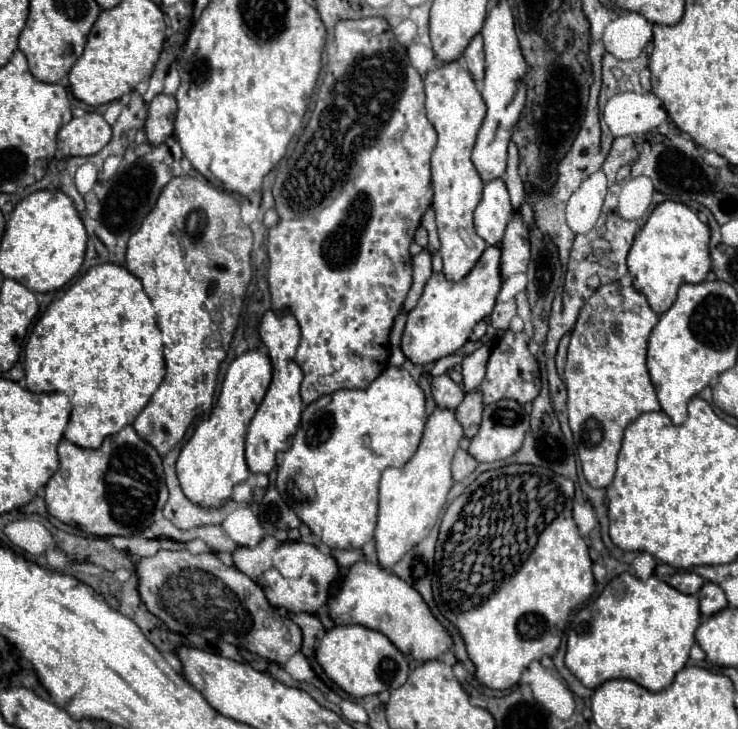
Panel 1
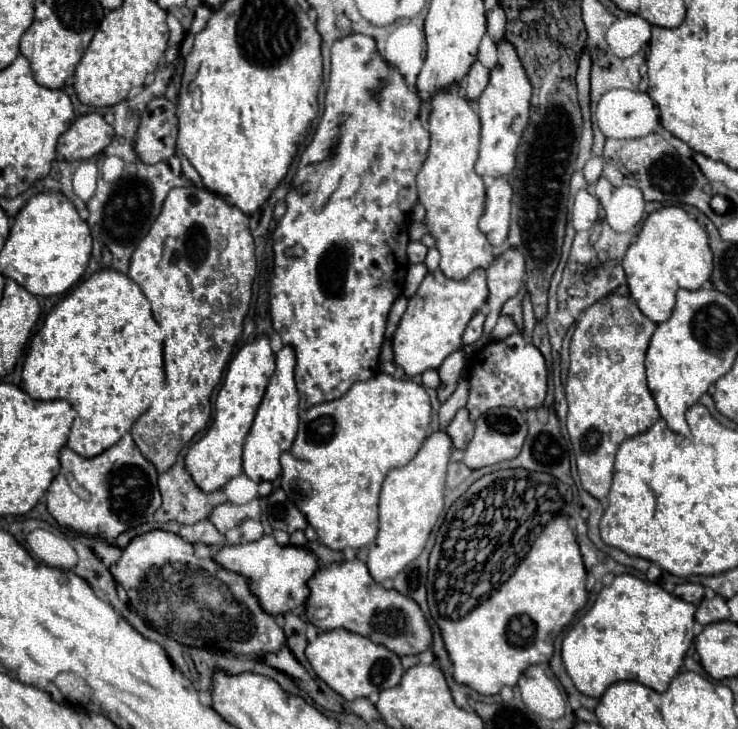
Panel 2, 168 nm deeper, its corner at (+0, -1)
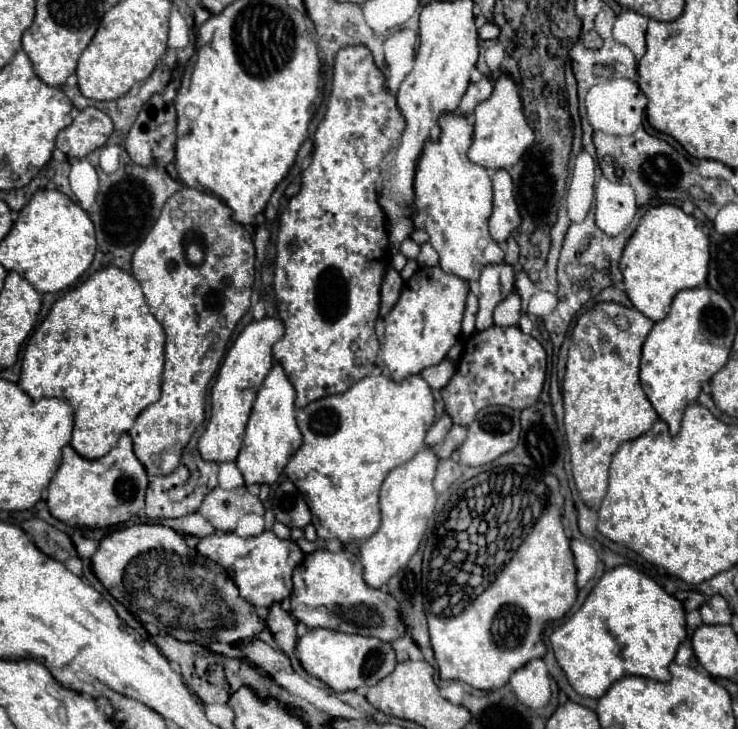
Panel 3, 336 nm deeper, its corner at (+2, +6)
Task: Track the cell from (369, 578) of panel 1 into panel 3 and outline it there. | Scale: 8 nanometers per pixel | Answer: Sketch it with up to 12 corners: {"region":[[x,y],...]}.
{"region":[[347,550],[307,554],[291,614],[307,628],[393,642],[395,596]]}

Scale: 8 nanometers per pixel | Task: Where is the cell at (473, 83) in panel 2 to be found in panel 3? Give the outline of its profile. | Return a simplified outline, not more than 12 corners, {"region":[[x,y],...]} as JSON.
{"region":[[491,78],[471,82],[461,98],[459,112],[471,114],[479,100],[487,100],[493,88]]}

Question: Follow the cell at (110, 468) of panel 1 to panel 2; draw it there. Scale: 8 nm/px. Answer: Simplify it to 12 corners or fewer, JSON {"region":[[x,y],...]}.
{"region":[[127,433],[93,459],[61,449],[60,527],[115,539],[161,505]]}

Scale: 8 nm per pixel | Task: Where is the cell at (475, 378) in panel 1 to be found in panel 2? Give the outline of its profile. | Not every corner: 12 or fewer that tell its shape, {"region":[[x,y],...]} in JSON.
{"region":[[467,379],[439,409],[439,425],[445,431],[453,415],[465,407],[469,395]]}

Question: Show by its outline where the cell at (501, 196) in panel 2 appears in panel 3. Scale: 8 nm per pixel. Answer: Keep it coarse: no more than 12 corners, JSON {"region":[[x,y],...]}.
{"region":[[507,170],[493,176],[489,234],[503,242],[519,226]]}

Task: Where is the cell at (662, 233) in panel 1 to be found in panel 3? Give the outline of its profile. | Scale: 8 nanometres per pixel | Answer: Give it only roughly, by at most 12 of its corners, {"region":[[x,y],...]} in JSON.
{"region":[[673,204],[645,212],[619,260],[653,322],[709,270],[709,236]]}

